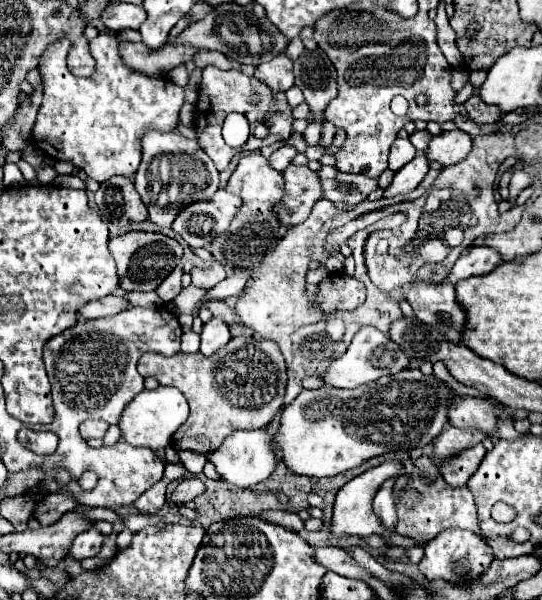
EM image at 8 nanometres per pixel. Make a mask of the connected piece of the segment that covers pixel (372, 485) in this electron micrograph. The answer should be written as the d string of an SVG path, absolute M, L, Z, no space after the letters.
M392 460L392 462L384 462L384 464L378 464L370 470L366 470L364 474L352 478L350 482L346 482L338 494L336 494L336 504L334 504L334 516L332 516L332 532L336 536L348 536L348 534L354 534L354 536L370 536L370 534L382 534L386 538L392 540L392 544L396 544L396 540L400 540L400 534L394 534L394 532L386 532L382 526L380 526L380 520L376 518L376 514L372 512L372 500L376 496L376 492L380 490L380 486L386 482L386 480L392 480L396 478L400 472L404 470L404 464L400 460Z

